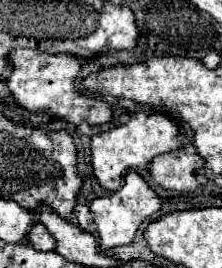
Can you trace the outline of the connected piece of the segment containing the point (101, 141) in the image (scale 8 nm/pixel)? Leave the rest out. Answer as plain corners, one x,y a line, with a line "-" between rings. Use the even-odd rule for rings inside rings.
136,111
128,123
92,137
90,147
94,177
102,189
116,191
124,183
124,175
128,169
144,169
156,155
178,149
182,145
182,139
184,137
178,131
178,125
168,115

